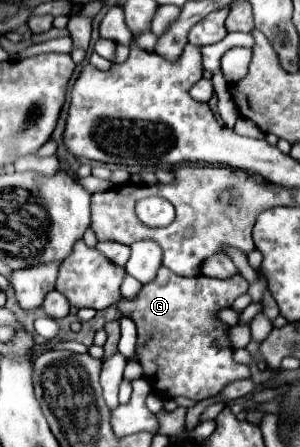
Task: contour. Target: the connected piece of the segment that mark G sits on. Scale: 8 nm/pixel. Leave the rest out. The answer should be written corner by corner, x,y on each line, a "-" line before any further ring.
161,267
157,277
143,285
139,291
139,297
135,301
123,299
119,303
119,309
125,317
133,319
137,325
137,359
145,371
147,381
153,385
153,389
161,397
187,397
193,401
203,401
207,397
217,395
227,383
235,379
247,379
249,367
239,365
231,359
233,347
227,337
227,325
215,319
215,311
221,307
231,307
231,303
247,291
247,281
237,275
229,279
215,279
215,277
195,276
182,277
175,275
173,271

